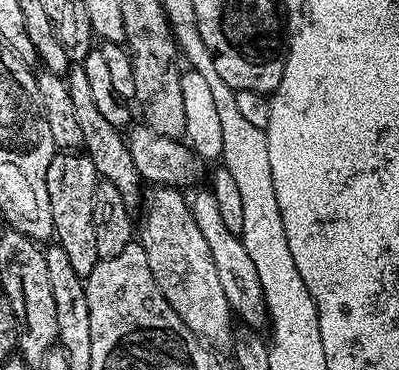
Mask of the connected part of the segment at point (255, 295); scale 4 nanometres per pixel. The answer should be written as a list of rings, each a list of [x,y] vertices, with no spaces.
[[[210,188],[192,189],[187,198],[187,206],[193,212],[193,220],[197,220],[197,228],[201,228],[201,236],[205,236],[205,241],[209,244],[209,252],[213,256],[214,266],[217,267],[217,276],[221,279],[221,289],[225,291],[225,300],[229,300],[231,305],[232,315],[235,315],[246,326],[266,327],[269,322],[267,305],[261,288],[261,280],[257,276],[257,268],[253,260],[249,260],[249,252],[245,252],[242,237],[229,232],[217,208],[217,200],[213,192]]]

